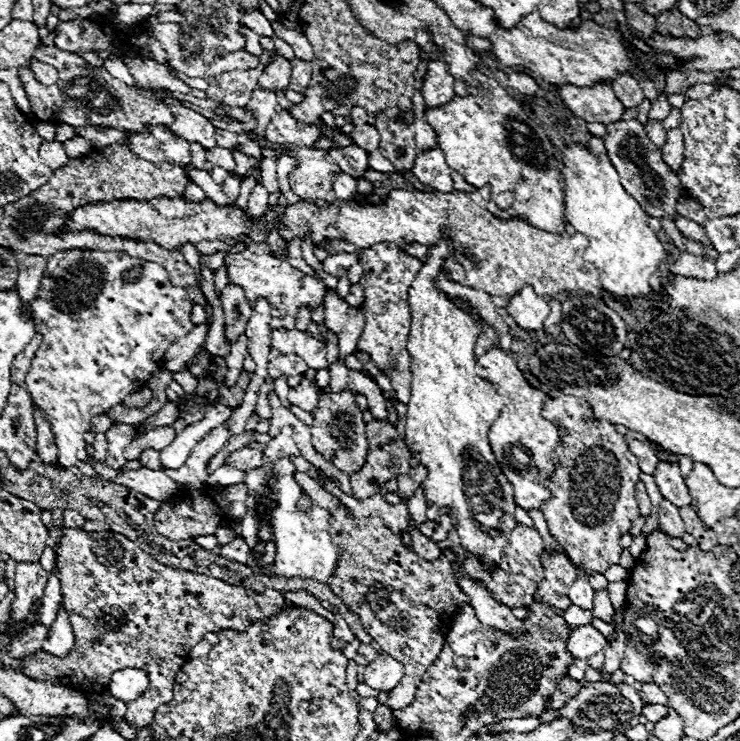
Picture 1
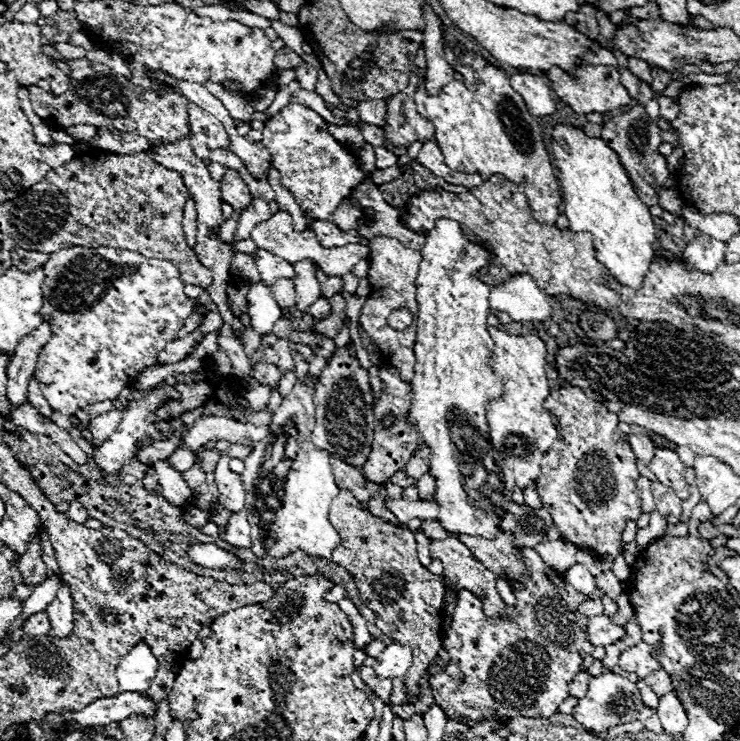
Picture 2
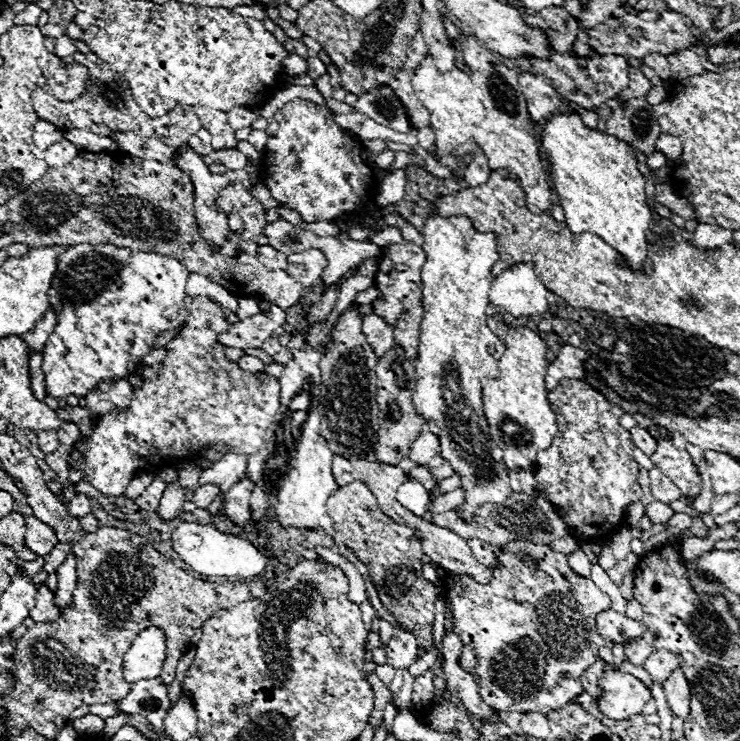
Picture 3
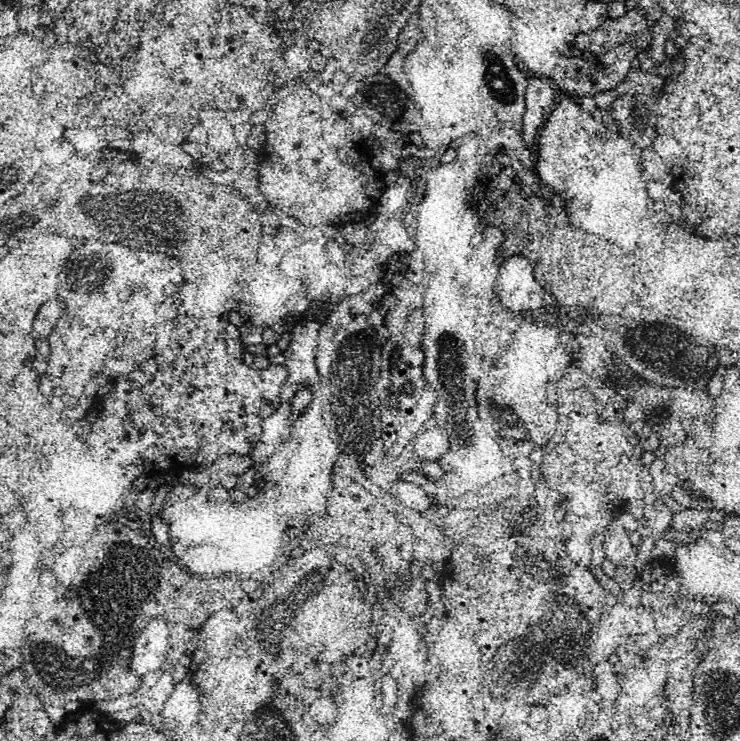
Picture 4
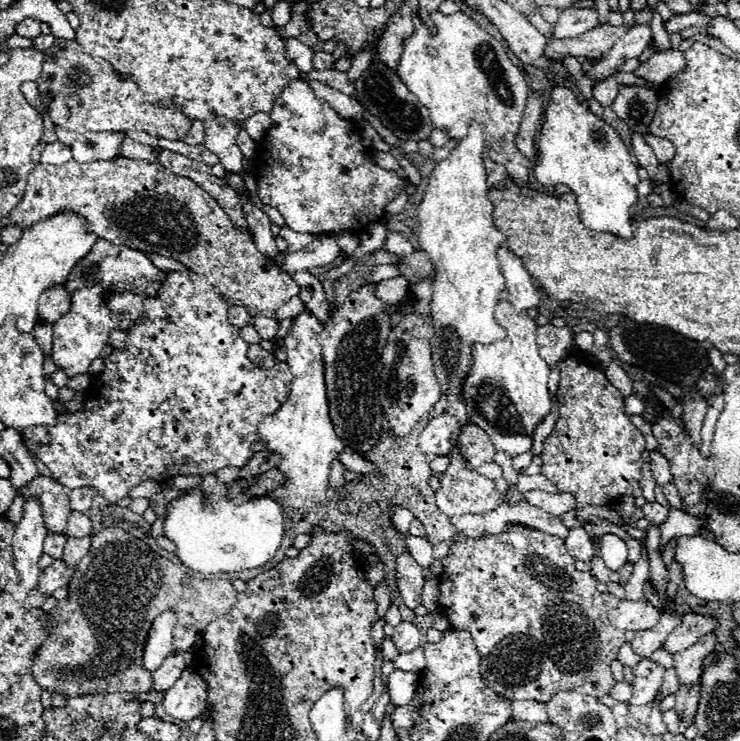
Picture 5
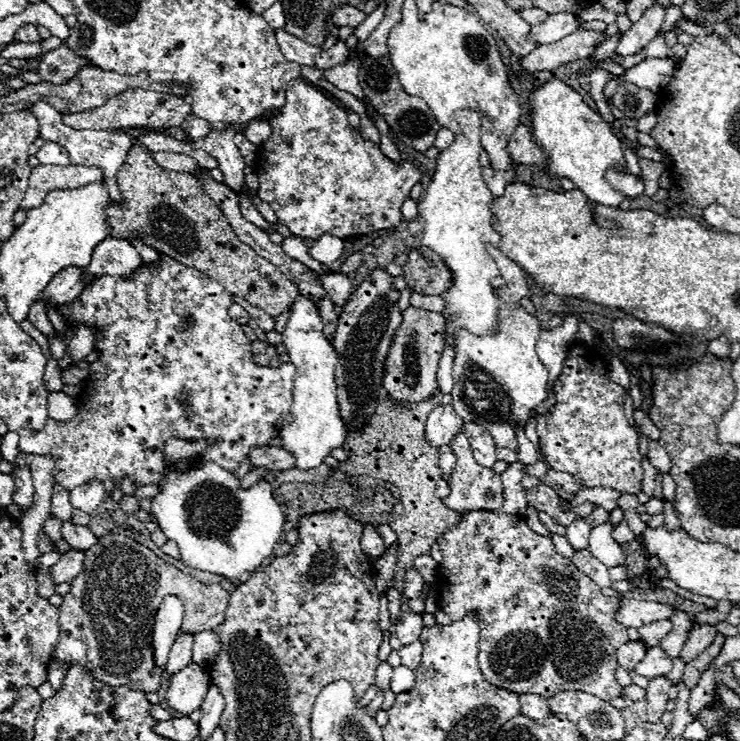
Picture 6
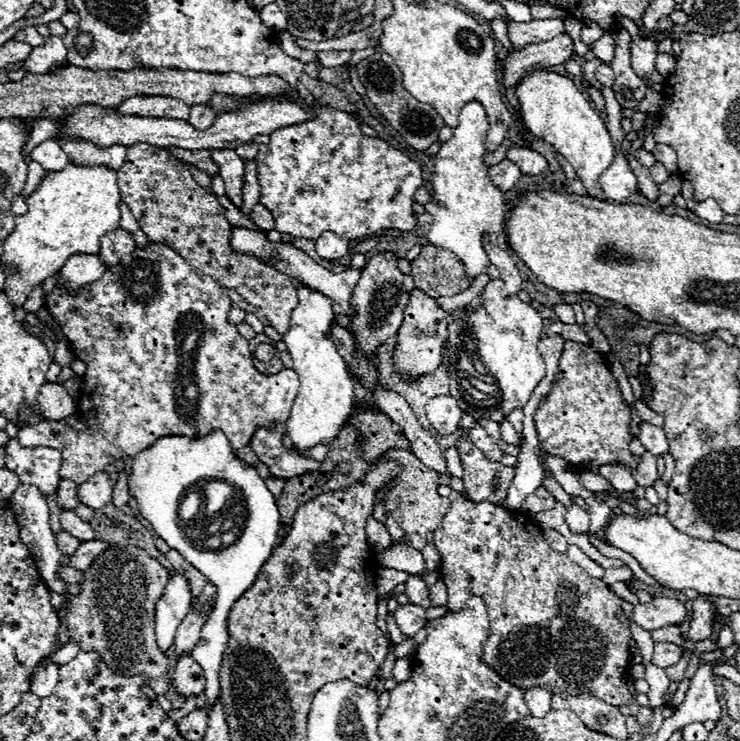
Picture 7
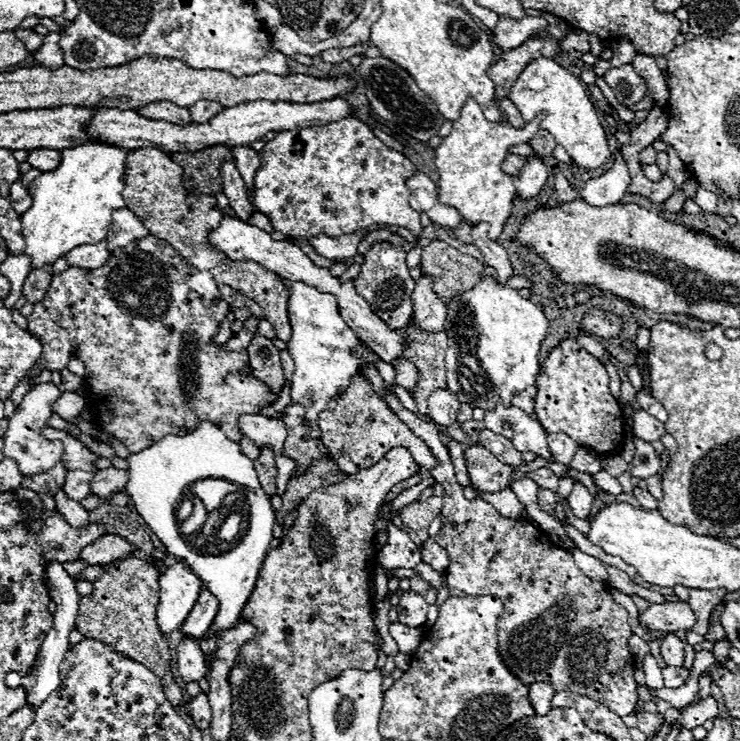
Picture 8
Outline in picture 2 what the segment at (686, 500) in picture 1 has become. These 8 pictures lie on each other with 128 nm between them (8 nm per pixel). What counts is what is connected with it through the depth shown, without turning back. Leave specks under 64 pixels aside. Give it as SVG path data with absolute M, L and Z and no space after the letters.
M658 448L654 452L654 458L648 464L648 468L656 474L658 482L672 488L678 494L680 500L686 500L690 496L688 484L686 484L686 478L684 478L684 466L682 466L676 452L666 450L666 448Z

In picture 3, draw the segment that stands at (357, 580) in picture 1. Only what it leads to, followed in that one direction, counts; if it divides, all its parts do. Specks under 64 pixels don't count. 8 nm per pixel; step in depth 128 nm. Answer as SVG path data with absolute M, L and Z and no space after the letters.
M360 482L340 486L328 498L326 510L334 520L334 540L348 546L358 556L358 560L366 564L370 580L376 586L378 598L386 604L386 610L404 630L416 634L416 642L420 648L430 652L434 648L432 624L436 612L436 592L434 584L422 576L424 552L420 540L408 526L400 526L386 514L382 514L372 492Z

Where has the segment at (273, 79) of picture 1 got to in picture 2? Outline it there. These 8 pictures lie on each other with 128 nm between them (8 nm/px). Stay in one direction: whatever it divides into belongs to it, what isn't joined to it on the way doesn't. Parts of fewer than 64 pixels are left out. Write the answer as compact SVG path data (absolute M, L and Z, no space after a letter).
M284 46L284 48L280 48L278 52L276 52L276 58L274 58L274 70L276 72L282 72L282 70L286 70L286 68L296 68L296 66L300 66L300 62L304 62L298 54L294 54L288 46Z

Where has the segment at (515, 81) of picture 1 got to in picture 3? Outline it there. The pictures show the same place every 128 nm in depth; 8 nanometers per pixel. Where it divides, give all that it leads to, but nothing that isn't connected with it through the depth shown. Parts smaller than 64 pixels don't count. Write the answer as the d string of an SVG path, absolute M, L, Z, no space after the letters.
M524 72L518 76L518 86L526 98L532 122L538 122L554 114L562 104L558 98L558 92L548 84L544 76L534 76L534 74Z

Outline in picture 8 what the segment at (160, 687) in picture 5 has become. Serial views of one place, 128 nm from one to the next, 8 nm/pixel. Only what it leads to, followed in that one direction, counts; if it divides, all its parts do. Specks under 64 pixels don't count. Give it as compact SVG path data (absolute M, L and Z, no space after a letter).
M200 590L200 598L196 600L196 606L192 608L192 614L188 614L188 618L182 624L182 634L190 636L190 638L202 638L208 630L208 626L212 624L214 616L218 612L218 600L214 598L214 594L210 590Z

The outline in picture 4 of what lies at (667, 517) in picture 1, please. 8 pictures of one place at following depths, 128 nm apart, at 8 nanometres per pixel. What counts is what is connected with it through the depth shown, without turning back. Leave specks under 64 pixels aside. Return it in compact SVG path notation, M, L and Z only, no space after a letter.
M654 458L650 462L650 476L652 476L652 486L654 486L654 492L658 496L662 494L668 494L672 488L678 486L678 478L666 470L664 462L660 458Z

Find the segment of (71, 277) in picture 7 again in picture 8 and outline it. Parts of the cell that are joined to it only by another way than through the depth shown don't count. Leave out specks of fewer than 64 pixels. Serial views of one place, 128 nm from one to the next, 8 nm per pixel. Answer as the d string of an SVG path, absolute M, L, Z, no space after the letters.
M106 240L100 244L84 244L84 246L76 246L68 256L68 266L76 266L76 268L84 268L84 270L96 270L100 266L104 266L104 262L108 260L108 244Z

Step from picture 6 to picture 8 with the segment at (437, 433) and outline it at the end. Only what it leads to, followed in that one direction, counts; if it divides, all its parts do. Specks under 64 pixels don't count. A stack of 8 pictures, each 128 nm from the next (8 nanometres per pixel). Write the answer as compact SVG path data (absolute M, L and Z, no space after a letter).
M436 390L428 398L428 416L434 420L434 424L440 426L456 424L458 410L460 410L460 402L450 390Z

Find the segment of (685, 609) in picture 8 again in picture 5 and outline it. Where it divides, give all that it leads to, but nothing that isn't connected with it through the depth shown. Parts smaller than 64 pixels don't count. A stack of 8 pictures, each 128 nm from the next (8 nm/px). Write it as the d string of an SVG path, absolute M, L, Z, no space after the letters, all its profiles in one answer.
M620 600L620 604L608 614L608 620L612 626L620 630L650 630L660 620L658 608L646 602L632 602L632 600Z

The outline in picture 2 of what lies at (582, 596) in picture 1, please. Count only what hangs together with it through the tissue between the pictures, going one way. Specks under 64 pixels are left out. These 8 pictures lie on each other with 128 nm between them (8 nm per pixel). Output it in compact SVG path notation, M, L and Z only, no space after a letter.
M574 564L568 572L566 572L566 580L580 592L586 596L594 596L596 584L594 584L594 576L582 566L582 564Z

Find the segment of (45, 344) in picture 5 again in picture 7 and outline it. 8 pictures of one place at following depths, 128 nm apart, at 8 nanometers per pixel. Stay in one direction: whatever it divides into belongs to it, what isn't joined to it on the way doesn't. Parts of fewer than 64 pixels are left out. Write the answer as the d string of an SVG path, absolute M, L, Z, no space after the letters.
M36 286L32 292L30 292L30 296L28 296L28 300L24 302L24 310L26 312L38 312L40 308L44 306L44 294L42 294L42 286Z

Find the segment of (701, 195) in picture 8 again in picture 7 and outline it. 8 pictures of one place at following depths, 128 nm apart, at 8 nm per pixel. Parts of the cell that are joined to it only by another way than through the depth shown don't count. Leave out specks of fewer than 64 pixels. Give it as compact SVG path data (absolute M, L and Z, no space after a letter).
M704 200L704 202L700 202L698 208L696 208L696 214L698 214L702 220L708 220L708 222L712 222L712 224L722 222L722 218L724 218L722 208L720 208L714 200Z

